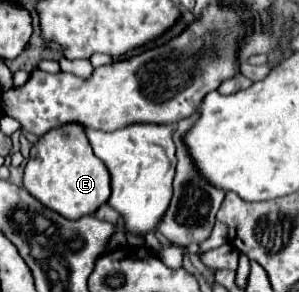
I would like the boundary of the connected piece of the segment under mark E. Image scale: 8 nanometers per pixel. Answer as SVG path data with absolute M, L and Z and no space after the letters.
M69 123L45 133L33 147L23 175L25 189L49 209L61 213L67 219L79 219L91 215L103 205L109 195L109 171L103 161L93 153L85 127L81 123Z

